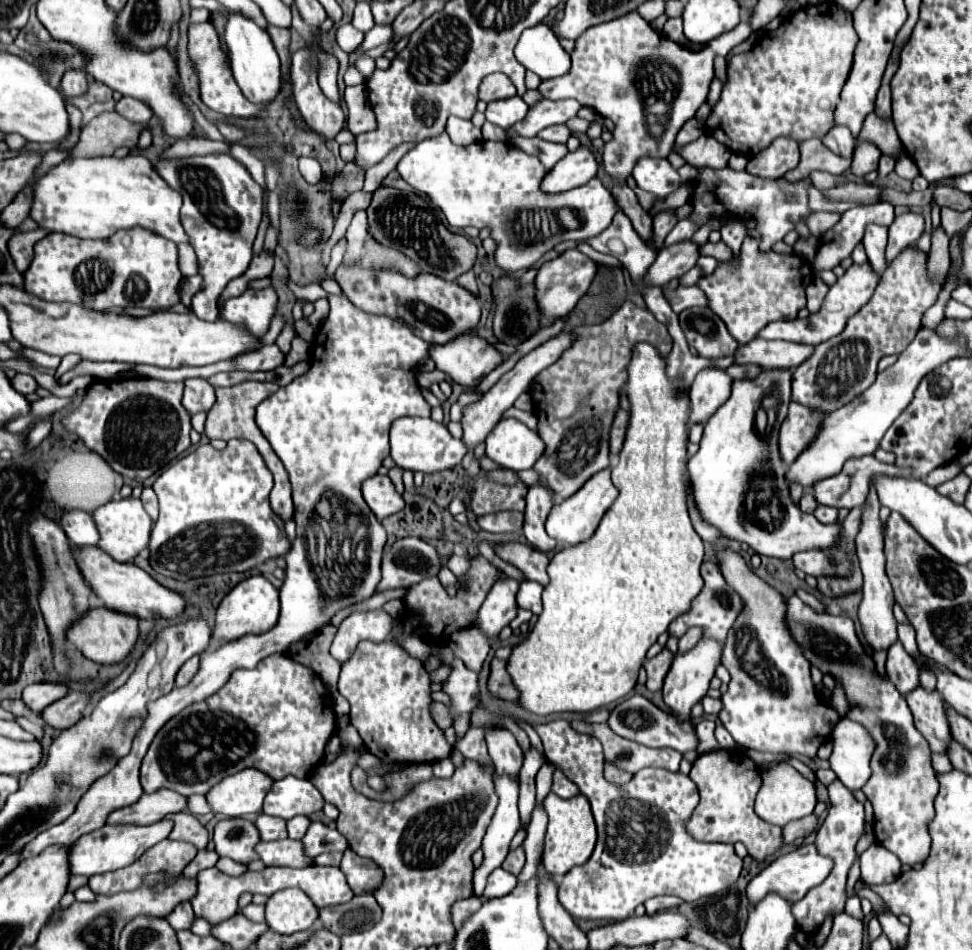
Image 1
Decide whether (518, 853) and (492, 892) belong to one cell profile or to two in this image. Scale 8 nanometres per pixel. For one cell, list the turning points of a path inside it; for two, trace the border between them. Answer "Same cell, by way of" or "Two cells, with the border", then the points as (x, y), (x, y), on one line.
Two cells, with the border (501, 867), (503, 868), (503, 870), (507, 870), (507, 872), (511, 872), (511, 874), (516, 875)

